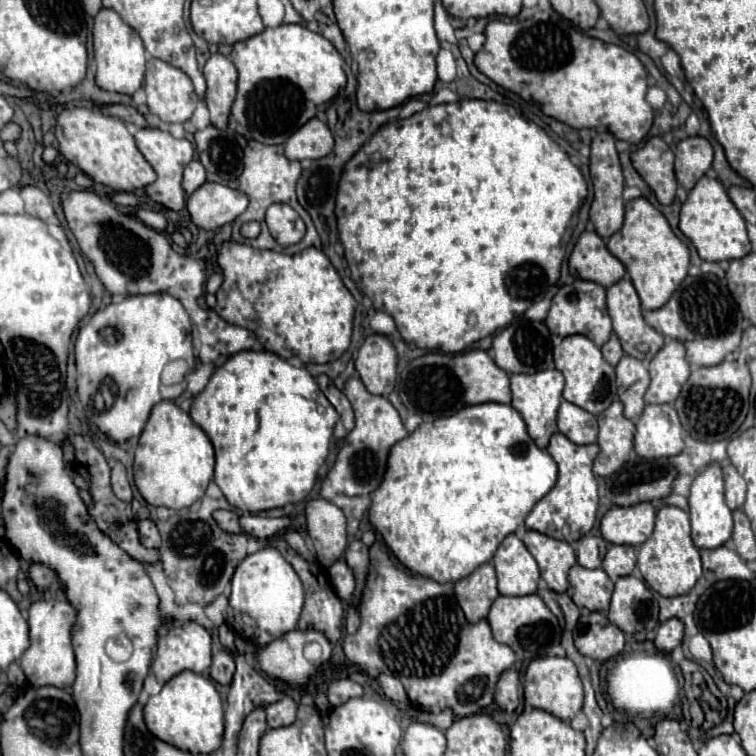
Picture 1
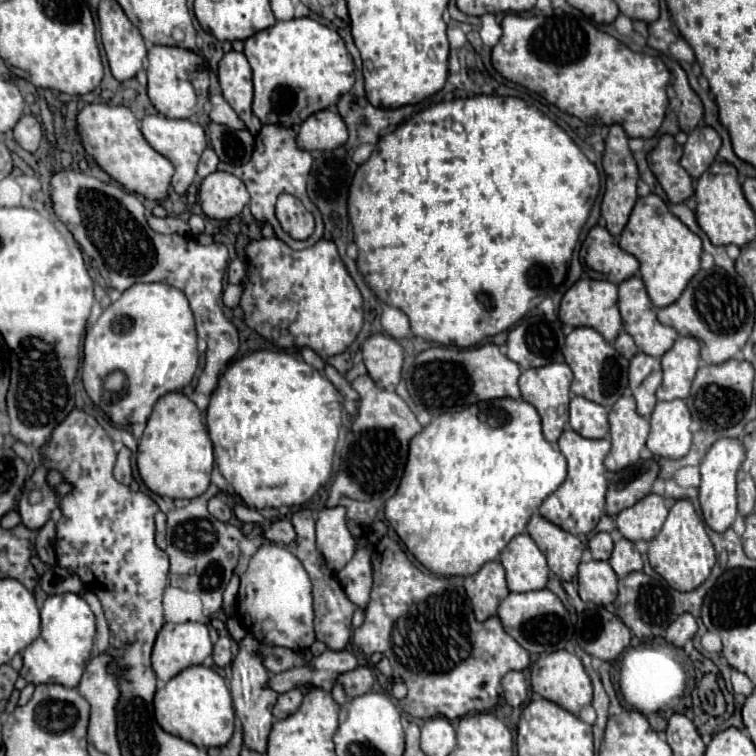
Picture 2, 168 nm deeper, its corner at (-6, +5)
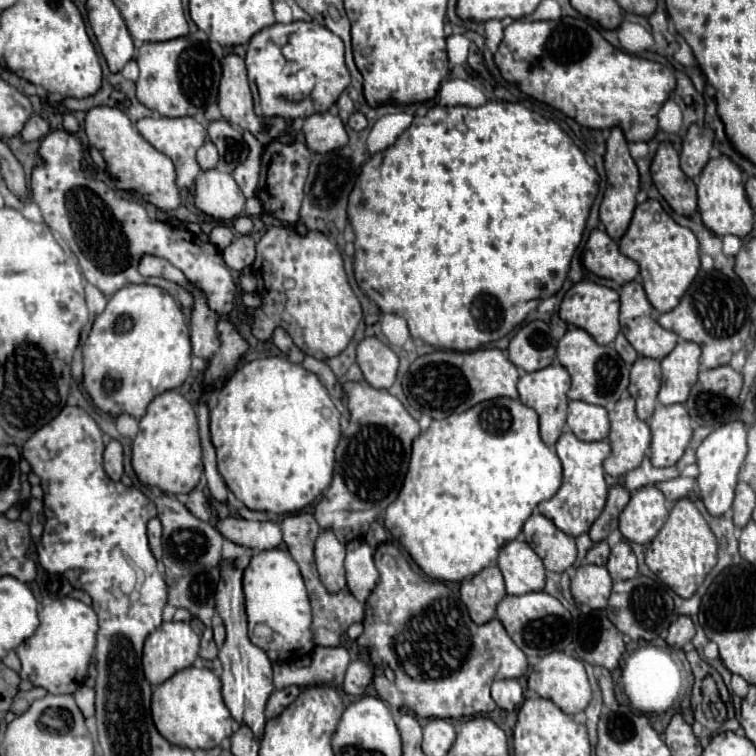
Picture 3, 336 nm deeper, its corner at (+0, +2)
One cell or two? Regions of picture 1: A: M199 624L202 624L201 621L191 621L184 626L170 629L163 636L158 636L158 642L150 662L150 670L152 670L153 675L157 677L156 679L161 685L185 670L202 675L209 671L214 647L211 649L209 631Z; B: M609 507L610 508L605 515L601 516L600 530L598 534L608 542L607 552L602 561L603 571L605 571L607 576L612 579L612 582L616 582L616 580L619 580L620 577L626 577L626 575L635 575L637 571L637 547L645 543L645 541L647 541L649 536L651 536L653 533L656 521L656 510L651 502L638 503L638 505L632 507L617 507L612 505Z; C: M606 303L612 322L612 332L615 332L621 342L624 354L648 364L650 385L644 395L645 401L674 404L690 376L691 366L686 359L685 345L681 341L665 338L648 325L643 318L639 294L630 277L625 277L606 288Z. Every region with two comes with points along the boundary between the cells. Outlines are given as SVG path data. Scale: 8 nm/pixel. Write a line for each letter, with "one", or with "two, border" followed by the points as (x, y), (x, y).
A: one
B: two, border (608, 544), (627, 544), (636, 549)
C: two, border (666, 338), (661, 348), (647, 363)

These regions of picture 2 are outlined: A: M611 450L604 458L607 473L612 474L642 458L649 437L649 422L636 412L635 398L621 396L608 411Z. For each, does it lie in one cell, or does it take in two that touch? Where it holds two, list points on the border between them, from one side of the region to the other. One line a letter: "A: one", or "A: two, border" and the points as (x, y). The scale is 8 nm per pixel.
A: one

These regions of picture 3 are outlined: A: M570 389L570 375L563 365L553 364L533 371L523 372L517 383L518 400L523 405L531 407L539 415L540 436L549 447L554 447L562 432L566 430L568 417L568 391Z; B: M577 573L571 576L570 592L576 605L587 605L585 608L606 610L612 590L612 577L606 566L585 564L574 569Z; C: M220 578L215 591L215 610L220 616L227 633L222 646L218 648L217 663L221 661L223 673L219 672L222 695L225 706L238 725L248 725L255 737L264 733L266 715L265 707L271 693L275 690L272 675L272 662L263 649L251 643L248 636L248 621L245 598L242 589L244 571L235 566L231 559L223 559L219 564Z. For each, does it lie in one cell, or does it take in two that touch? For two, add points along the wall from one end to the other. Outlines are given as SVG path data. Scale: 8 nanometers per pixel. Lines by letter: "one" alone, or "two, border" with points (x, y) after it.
A: one
B: one
C: one

